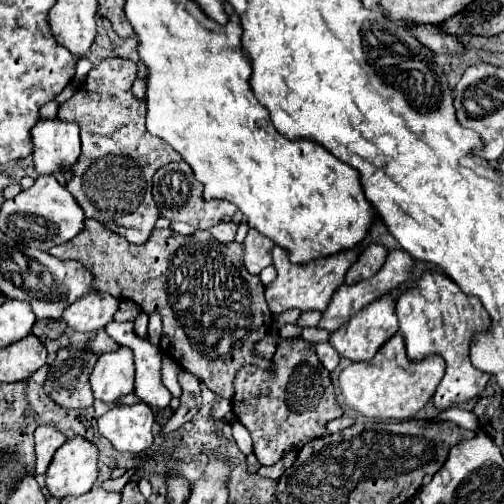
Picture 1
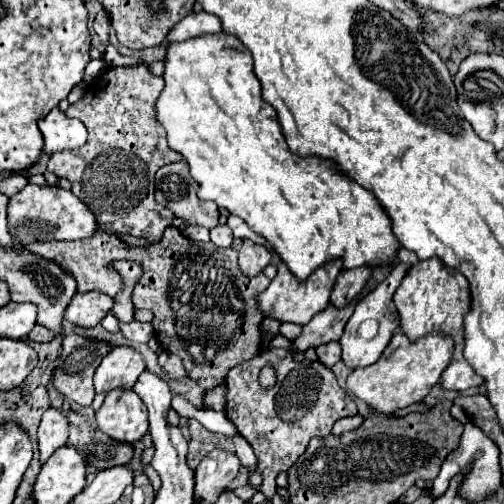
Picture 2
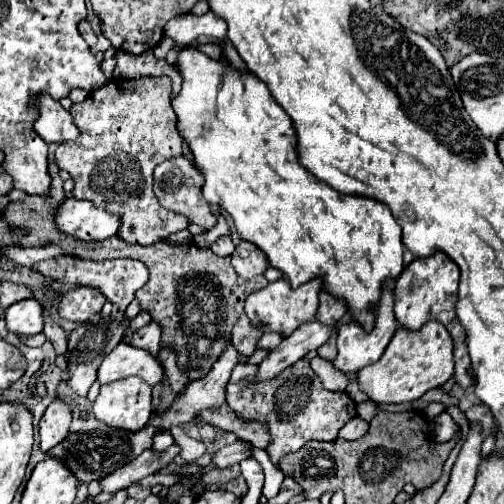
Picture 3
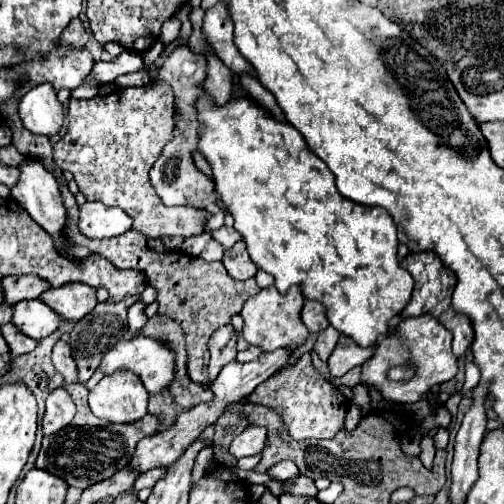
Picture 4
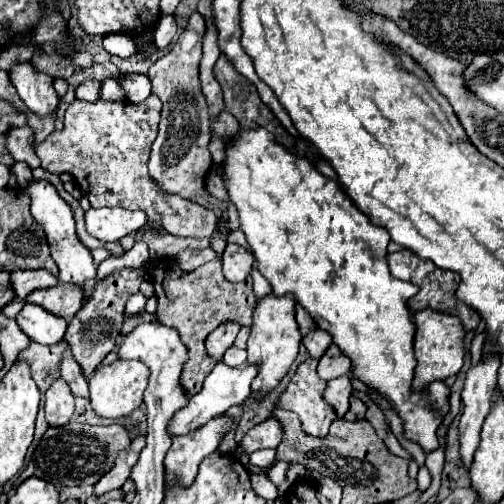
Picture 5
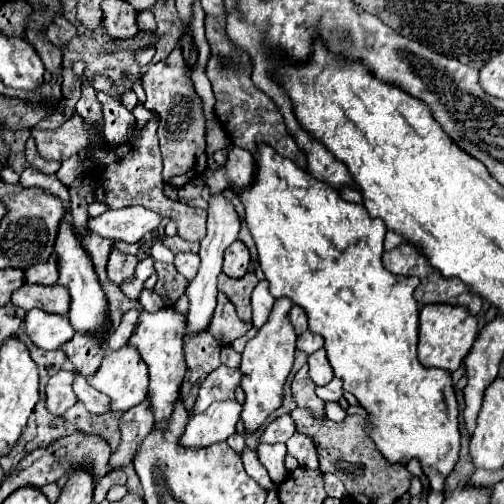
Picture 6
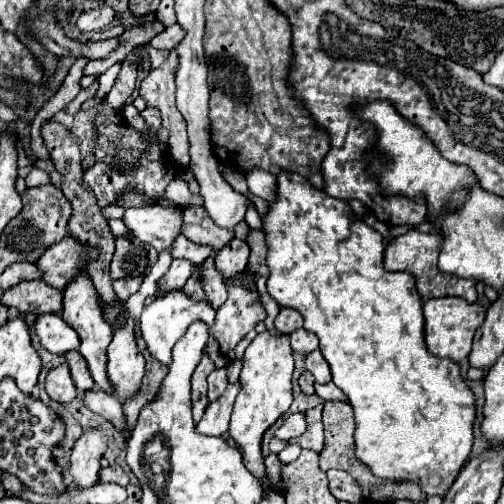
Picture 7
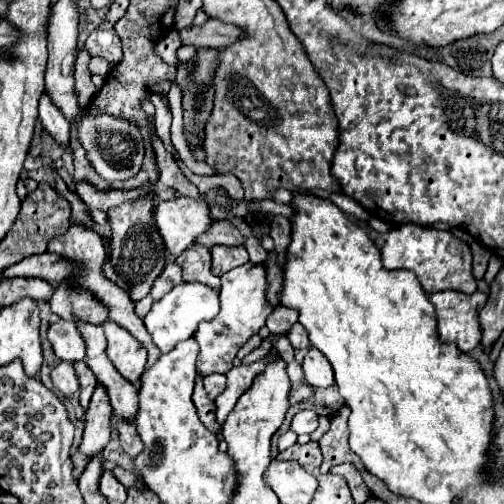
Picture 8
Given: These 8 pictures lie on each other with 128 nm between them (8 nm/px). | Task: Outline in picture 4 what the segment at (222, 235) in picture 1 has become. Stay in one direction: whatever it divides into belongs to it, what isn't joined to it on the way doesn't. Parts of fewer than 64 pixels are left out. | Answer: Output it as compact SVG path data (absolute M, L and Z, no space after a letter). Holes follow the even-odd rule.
M210 240L210 242L208 242L208 246L200 252L200 256L198 256L198 258L208 260L208 262L214 262L214 260L222 260L222 254L224 254L224 248L222 248L218 242Z

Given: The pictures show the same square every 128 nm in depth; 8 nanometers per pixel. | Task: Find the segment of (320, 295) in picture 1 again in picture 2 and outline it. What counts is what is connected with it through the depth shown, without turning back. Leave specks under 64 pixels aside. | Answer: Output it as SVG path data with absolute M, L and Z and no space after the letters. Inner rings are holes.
M274 254L274 264L278 266L278 274L276 278L270 282L270 286L256 298L256 304L260 308L260 312L266 316L266 318L274 318L278 322L294 322L294 324L306 324L314 314L322 312L326 306L328 306L328 300L330 300L330 292L332 292L332 286L336 282L336 276L340 274L342 270L342 260L334 260L334 262L328 262L324 266L320 266L318 270L314 270L306 282L298 282L294 278L294 274L286 268L286 264Z

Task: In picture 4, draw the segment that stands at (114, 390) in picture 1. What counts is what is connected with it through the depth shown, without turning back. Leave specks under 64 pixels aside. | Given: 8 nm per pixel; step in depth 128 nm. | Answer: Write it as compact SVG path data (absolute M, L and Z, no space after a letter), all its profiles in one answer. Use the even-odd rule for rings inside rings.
M136 336L132 340L120 340L104 358L100 364L100 370L108 376L114 374L120 368L128 368L134 374L138 374L150 394L160 394L168 390L170 382L174 380L174 368L176 368L176 354L170 348L170 344L162 338L152 338L152 336Z

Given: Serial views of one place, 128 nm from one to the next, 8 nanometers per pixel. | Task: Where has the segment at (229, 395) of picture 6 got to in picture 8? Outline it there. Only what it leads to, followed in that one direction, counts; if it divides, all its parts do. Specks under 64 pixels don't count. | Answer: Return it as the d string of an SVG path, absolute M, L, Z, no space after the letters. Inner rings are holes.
M224 374L204 376L204 390L206 390L206 394L208 394L210 400L214 400L218 394L222 394L224 386L226 386L226 376Z

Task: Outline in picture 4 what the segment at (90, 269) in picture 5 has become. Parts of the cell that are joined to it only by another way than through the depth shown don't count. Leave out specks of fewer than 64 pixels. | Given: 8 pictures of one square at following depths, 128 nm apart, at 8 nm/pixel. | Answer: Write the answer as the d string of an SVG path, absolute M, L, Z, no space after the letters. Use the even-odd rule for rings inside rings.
M28 158L26 164L18 166L20 170L20 180L18 184L12 188L12 198L30 214L30 218L40 224L48 236L54 240L54 248L60 256L72 260L72 262L80 262L78 258L70 256L68 248L70 248L70 242L64 240L64 224L66 224L66 208L64 208L64 202L62 202L62 196L60 196L60 190L58 190L58 182L56 178L44 170L42 162L40 160L34 160L34 158Z

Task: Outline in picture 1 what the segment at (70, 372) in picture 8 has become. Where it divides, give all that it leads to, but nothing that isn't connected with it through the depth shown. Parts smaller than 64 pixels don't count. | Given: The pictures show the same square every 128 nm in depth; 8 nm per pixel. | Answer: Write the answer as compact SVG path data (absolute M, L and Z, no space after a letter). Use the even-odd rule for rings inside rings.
M38 426L34 432L36 440L36 474L44 474L54 452L66 442L66 436L52 426Z

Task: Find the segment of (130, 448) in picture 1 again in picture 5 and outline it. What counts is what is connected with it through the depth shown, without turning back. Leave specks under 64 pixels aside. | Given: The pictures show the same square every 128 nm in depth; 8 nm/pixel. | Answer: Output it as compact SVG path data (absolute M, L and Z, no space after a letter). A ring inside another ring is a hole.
M114 360L112 364L98 366L88 378L90 402L98 416L102 418L122 418L142 404L142 394L148 386L148 366L140 360Z

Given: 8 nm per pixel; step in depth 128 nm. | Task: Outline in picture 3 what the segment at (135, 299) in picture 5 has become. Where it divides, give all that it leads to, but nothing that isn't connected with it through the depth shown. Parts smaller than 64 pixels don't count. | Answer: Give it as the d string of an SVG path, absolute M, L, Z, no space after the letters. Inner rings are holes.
M150 322L150 324L142 326L140 330L132 332L132 340L130 340L130 344L134 344L134 346L142 346L142 348L152 350L152 352L158 354L158 350L160 350L160 348L158 348L158 346L160 346L160 334L162 334L160 324L158 324L158 322Z

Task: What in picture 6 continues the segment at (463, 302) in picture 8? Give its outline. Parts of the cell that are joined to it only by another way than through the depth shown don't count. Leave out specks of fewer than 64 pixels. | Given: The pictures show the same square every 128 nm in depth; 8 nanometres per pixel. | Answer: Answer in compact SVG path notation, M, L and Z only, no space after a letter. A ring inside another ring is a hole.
M450 304L422 306L418 360L428 368L444 368L454 372L460 368L464 356L470 352L476 334L478 334L478 316L464 310L464 306L450 306Z

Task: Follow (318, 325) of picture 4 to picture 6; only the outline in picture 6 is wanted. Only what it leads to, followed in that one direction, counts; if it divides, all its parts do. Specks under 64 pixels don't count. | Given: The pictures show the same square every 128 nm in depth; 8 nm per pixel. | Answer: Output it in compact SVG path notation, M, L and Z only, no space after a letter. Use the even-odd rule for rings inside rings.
M292 306L290 312L288 312L288 320L290 324L294 326L294 332L296 334L302 334L304 330L308 330L308 322L306 322L306 314L300 306Z

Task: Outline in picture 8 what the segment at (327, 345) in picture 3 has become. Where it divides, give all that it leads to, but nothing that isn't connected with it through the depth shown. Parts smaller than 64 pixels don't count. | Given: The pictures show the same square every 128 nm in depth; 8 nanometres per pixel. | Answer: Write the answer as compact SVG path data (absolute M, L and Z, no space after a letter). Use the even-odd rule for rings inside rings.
M296 322L296 324L290 328L290 332L288 332L286 336L288 336L292 348L310 348L308 332L306 332L306 328L304 328L300 322Z

